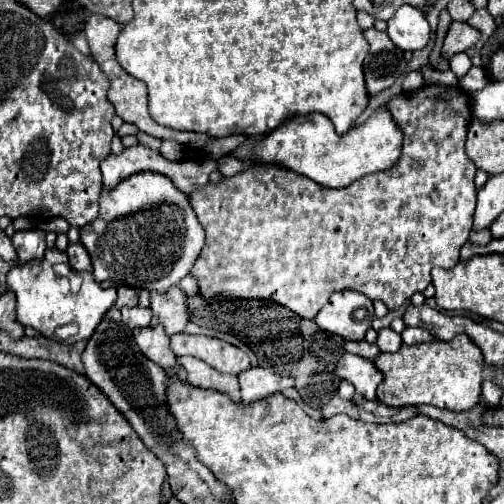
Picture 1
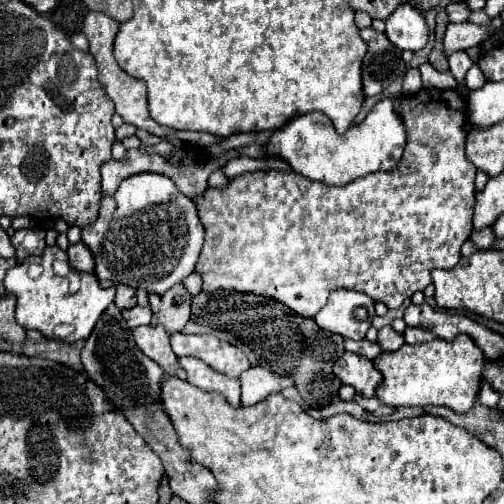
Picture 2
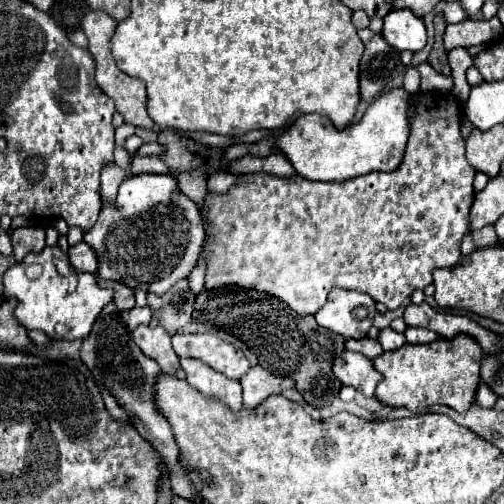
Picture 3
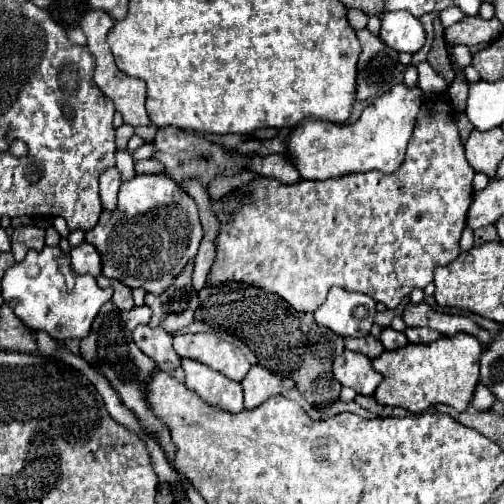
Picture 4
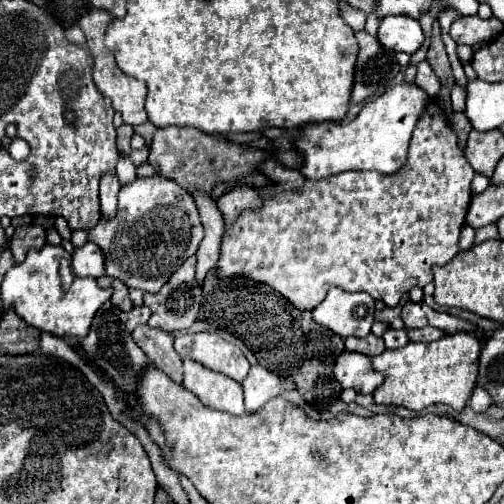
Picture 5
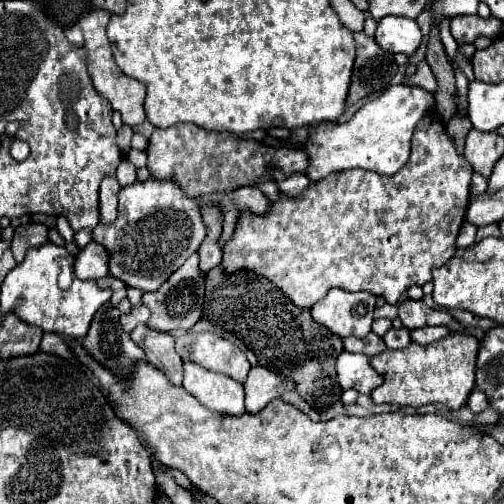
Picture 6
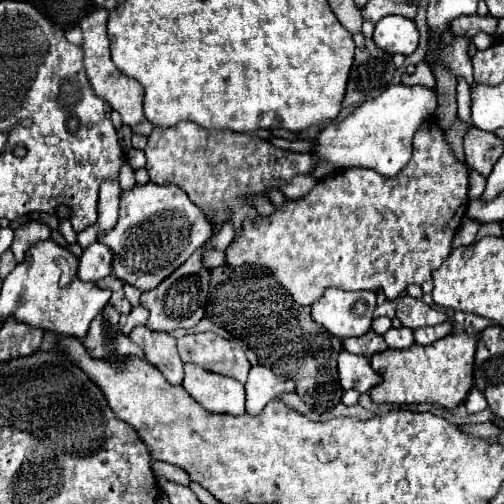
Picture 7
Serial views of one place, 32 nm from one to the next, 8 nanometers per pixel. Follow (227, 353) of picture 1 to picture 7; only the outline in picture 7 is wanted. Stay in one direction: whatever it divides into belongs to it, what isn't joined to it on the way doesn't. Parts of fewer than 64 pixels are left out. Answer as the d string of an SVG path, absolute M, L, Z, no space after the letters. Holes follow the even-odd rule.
M214 332L186 334L178 338L178 352L182 362L194 362L208 372L230 376L242 384L250 372L250 362L244 356L244 350Z

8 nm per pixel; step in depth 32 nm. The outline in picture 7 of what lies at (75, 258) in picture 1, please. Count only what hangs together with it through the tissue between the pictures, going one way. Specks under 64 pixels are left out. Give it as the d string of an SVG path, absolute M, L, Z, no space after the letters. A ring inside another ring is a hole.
M96 242L88 246L78 264L78 278L84 282L98 282L112 274L114 252L104 244Z

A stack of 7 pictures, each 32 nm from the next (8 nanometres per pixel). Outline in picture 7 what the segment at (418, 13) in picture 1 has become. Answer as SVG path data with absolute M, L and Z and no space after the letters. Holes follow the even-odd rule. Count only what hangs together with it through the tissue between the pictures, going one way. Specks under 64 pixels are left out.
M384 16L376 28L372 40L378 48L392 54L412 54L418 46L418 30L406 16Z

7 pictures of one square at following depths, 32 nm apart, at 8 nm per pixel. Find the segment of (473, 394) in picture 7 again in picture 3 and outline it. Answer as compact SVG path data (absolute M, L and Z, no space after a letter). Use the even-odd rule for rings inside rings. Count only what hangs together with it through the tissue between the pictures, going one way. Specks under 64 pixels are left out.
M480 384L480 386L478 386L478 392L476 392L474 404L480 406L480 408L492 408L494 402L496 402L496 398L498 398L498 396L496 396L486 384Z

